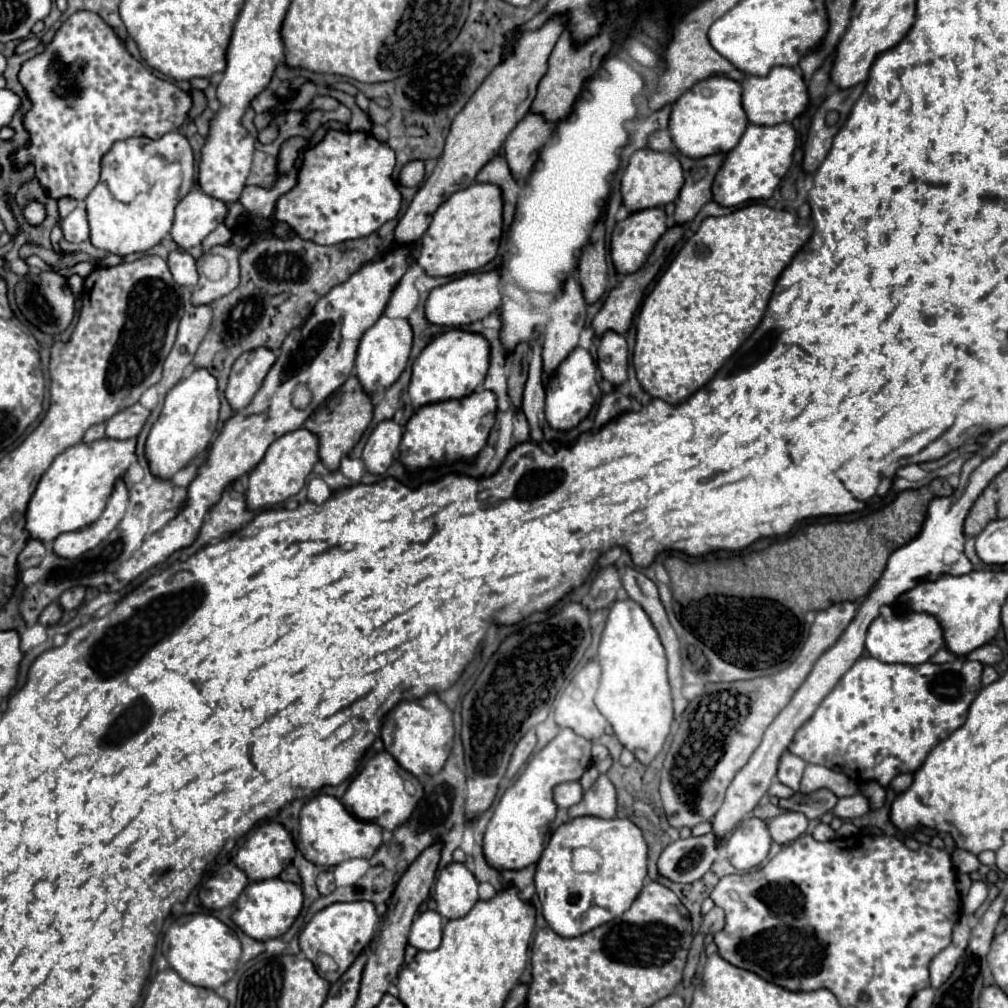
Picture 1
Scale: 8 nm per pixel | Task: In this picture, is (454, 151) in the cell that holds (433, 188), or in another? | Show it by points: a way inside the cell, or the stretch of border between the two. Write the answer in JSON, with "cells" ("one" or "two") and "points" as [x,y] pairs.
{"cells":"one","points":[[447,173]]}

